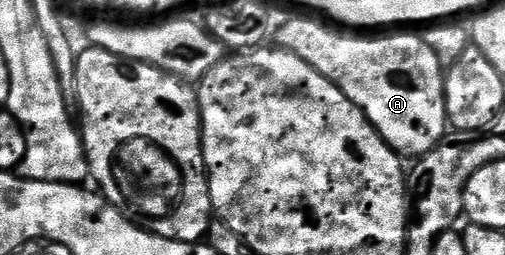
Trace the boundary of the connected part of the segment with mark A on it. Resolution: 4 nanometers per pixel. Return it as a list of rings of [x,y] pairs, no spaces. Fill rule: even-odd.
[[[291,16],[283,25],[282,30],[277,35],[276,41],[279,46],[285,49],[291,49],[294,53],[300,55],[302,59],[309,62],[310,65],[316,67],[318,71],[323,73],[328,80],[340,86],[344,93],[348,95],[348,99],[352,99],[364,112],[366,118],[378,128],[378,133],[384,140],[392,146],[403,158],[421,159],[426,154],[432,152],[439,143],[444,140],[448,133],[448,118],[446,116],[446,73],[444,72],[444,62],[438,58],[436,51],[428,45],[425,36],[418,35],[413,37],[410,33],[402,33],[406,31],[394,31],[391,37],[353,37],[353,32],[342,31],[346,33],[337,33],[334,29],[329,29],[326,25],[321,25],[318,21],[313,21],[310,17],[293,17]]]

